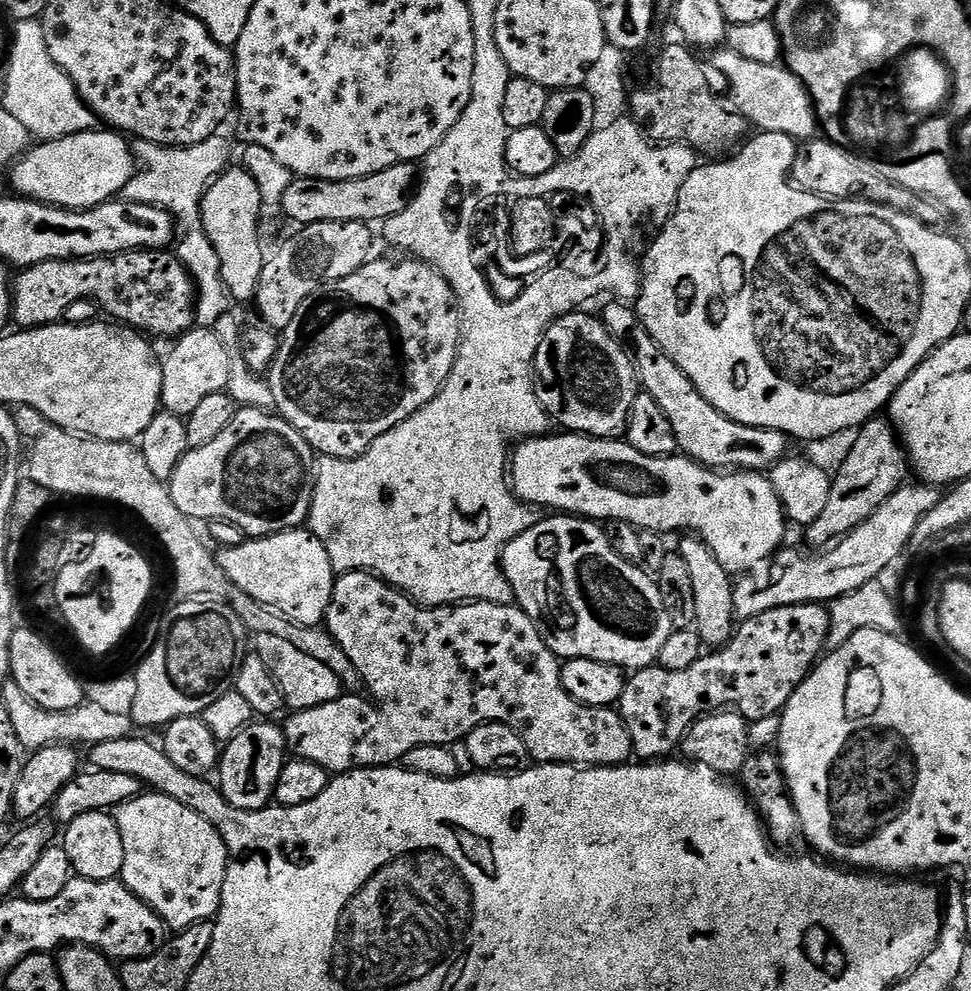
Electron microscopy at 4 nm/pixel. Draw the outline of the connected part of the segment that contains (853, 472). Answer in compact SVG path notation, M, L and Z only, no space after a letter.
M873 418L855 433L856 441L844 456L840 469L832 476L830 498L822 515L807 525L808 544L812 550L824 550L836 543L841 536L854 531L862 522L870 519L875 512L903 488L910 476L910 461L900 437L896 435L891 419Z

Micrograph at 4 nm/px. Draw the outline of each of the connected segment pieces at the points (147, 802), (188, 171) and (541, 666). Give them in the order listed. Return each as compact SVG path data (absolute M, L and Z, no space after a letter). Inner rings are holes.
M150 795L135 796L114 810L124 851L119 879L134 895L142 898L142 902L149 904L169 929L183 930L203 920L212 920L219 913L222 902L222 886L228 869L228 845L221 838L220 830L202 818L202 814L190 810L190 806L182 806L182 802L169 796Z
M217 134L206 138L206 142L189 148L164 148L160 144L140 142L135 145L134 151L140 169L124 188L123 199L164 208L179 221L184 220L186 232L180 242L177 241L176 255L191 273L197 287L197 323L201 327L218 326L222 346L226 346L226 354L230 354L230 382L226 391L232 395L237 406L267 409L272 404L272 391L267 379L246 362L242 339L244 316L240 312L226 313L230 306L233 307L234 301L221 277L221 259L204 233L204 224L200 218L200 202L204 198L204 192L233 163L231 142L224 134ZM223 317L224 321L216 325Z
M342 572L337 575L334 590L330 594L326 631L334 638L334 642L338 642L338 646L342 646L342 650L346 650L346 658L350 658L350 662L358 670L363 687L368 687L369 694L376 699L375 704L364 696L344 694L334 702L326 702L322 706L314 706L310 710L301 712L293 711L292 717L286 722L283 721L282 727L289 753L297 760L314 762L322 766L329 774L352 772L355 768L396 766L403 761L407 752L414 750L414 746L419 744L449 746L459 740L467 741L469 734L480 724L505 724L510 726L510 730L519 732L522 742L526 742L529 757L536 764L574 764L589 768L614 768L617 764L626 764L633 759L630 730L626 730L626 722L622 722L619 711L615 707L591 708L578 702L570 694L566 694L566 686L562 686L560 657L553 654L550 646L546 646L544 635L540 633L538 626L515 603L491 604L477 600L443 608L425 608L417 604L412 597L404 595L399 588L392 587L372 572Z

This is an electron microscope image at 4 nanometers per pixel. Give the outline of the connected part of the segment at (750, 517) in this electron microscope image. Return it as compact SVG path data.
M579 434L552 435L523 441L511 453L510 483L516 495L526 504L540 510L552 508L548 510L556 514L582 516L597 522L621 520L652 534L695 534L730 574L743 574L760 567L771 560L785 543L784 507L780 505L778 494L767 475L706 468L683 454L654 458L634 450L620 438L601 440Z

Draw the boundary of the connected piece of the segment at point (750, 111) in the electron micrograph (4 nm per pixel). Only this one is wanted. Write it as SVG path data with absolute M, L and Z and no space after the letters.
M720 50L713 56L716 57L713 58L711 67L716 67L728 79L735 111L759 131L786 134L797 142L807 142L817 135L818 117L812 106L812 98L805 90L804 83L788 71L787 67L750 62L750 58L742 58L742 54L731 50Z

